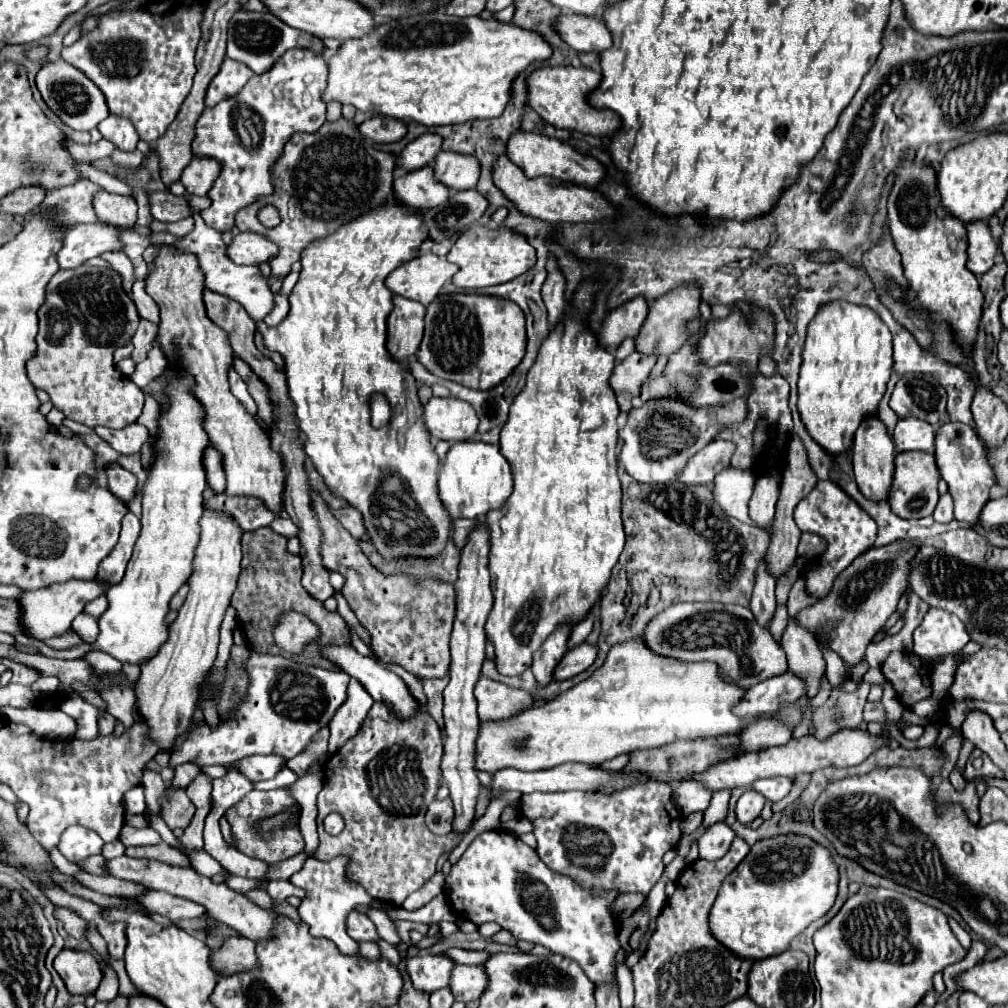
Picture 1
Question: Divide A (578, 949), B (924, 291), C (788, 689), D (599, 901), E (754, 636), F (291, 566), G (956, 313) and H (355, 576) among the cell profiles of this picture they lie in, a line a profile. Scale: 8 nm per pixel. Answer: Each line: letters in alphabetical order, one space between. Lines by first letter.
A D
B G
C
E
F
H

